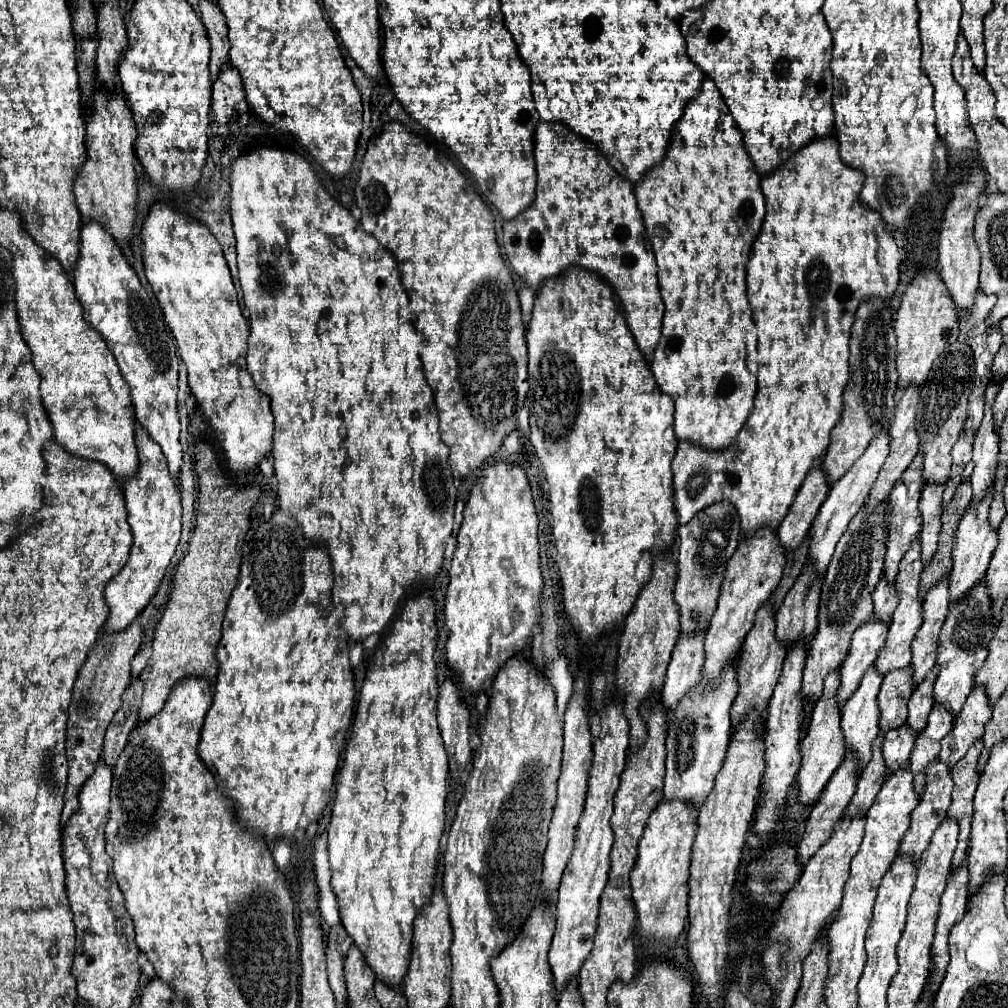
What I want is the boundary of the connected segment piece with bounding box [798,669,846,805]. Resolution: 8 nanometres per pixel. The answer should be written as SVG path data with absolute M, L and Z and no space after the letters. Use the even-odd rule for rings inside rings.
M832 671L826 681L824 681L824 691L822 697L818 699L812 719L810 719L810 727L806 737L800 743L800 753L802 753L802 765L798 771L798 785L800 785L800 801L804 801L806 805L816 801L820 797L820 791L826 787L828 779L832 777L832 773L836 771L836 767L844 761L846 757L846 745L844 745L844 733L840 729L840 707L836 701L836 691L840 687L840 671Z

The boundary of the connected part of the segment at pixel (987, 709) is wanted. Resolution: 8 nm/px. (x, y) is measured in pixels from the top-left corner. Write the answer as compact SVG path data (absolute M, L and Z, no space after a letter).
M974 687L966 697L966 703L960 709L960 713L954 717L954 729L942 741L940 759L946 761L950 767L954 767L974 745L974 741L982 739L984 723L990 717L992 717L992 707L986 689Z

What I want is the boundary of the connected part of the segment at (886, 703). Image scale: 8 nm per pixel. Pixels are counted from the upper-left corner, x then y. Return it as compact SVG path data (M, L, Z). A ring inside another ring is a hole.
M912 667L896 669L886 673L880 695L878 695L878 707L880 707L880 729L890 731L906 723L908 717L908 699L914 691L912 683Z

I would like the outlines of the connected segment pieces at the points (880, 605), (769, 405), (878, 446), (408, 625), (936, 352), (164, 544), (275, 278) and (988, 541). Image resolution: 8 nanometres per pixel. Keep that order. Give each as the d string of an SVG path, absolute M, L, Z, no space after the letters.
M882 575L880 577L880 583L876 585L876 591L874 591L874 613L882 619L882 621L888 621L898 605L898 591L896 591L896 585L890 585L888 579Z
M826 135L822 139L814 139L808 145L804 145L800 151L796 151L782 167L774 169L772 173L762 177L762 193L766 197L766 217L762 223L762 229L752 245L752 253L750 259L746 263L746 279L748 279L748 301L750 301L750 309L754 315L754 323L758 327L758 391L754 397L754 409L750 413L750 417L746 419L744 427L740 429L740 433L736 435L736 439L722 451L708 451L700 445L694 445L690 441L678 441L678 449L672 461L672 473L674 473L674 509L678 515L678 523L684 525L686 521L690 521L698 511L702 511L704 507L720 501L720 499L728 499L740 515L740 523L742 523L742 533L750 535L752 531L756 531L756 527L762 525L770 525L770 527L778 527L780 521L786 517L792 499L796 497L804 477L808 475L810 467L814 465L814 461L828 449L830 445L830 431L832 427L838 423L840 415L842 415L842 391L844 385L850 379L850 367L848 367L848 339L850 339L850 327L854 323L854 313L858 309L858 303L878 295L882 299L890 299L896 291L898 285L898 265L900 265L900 253L896 247L896 241L890 233L890 229L886 227L884 219L880 217L878 211L866 207L864 203L860 203L860 189L864 183L864 173L860 169L854 169L850 165L846 165L840 155L838 155L838 141L834 135Z
M880 429L878 433L876 433L876 437L870 441L870 445L868 445L868 449L864 451L864 455L850 467L850 471L842 477L842 479L838 479L832 487L830 487L830 493L828 493L828 497L826 497L826 501L822 503L822 507L820 507L820 513L818 513L818 517L814 519L814 525L812 525L812 543L810 543L810 557L812 557L812 561L814 561L814 565L816 565L816 569L818 569L818 573L824 573L826 571L826 567L828 567L828 563L830 563L830 557L832 557L832 553L834 553L834 547L836 547L836 543L840 541L840 537L844 535L844 531L848 529L848 523L850 523L850 519L858 513L858 509L864 505L864 501L866 501L866 497L868 497L868 493L870 493L870 489L872 489L872 485L874 485L874 481L876 481L876 477L878 477L878 473L880 473L880 469L882 469L882 465L884 465L884 459L888 457L888 453L890 453L890 435L888 435L888 429Z
M424 591L404 603L390 633L378 645L372 667L360 689L328 827L332 889L338 897L342 925L364 953L376 977L386 981L386 985L400 985L408 969L412 923L416 909L422 909L432 895L444 829L448 757L436 721L436 633L434 599Z
M924 269L912 279L902 295L902 303L894 319L894 331L898 337L898 387L904 389L908 385L922 385L926 381L934 361L948 347L948 339L958 339L960 335L956 313L956 305L938 271Z
M136 423L136 447L138 447L138 471L128 477L122 485L128 507L128 523L132 529L134 545L130 549L130 559L124 569L112 577L106 585L106 603L110 607L110 617L104 625L106 631L122 631L136 619L140 611L146 609L150 599L154 597L164 571L176 551L182 529L182 505L180 505L180 489L176 479L172 479L168 471L168 463L164 461L162 449L156 441L150 439L146 429Z
M256 145L230 167L230 215L236 237L240 287L246 305L245 318L250 319L248 337L248 373L254 377L256 387L270 397L274 413L274 471L278 479L278 499L282 509L300 521L306 539L326 545L334 567L334 589L332 599L336 605L344 605L346 617L342 627L348 631L350 641L364 641L368 635L382 633L406 589L432 579L442 567L442 555L446 539L452 533L452 517L456 503L456 487L452 481L452 469L448 465L448 447L442 443L438 433L438 411L434 395L426 383L422 361L418 357L418 335L412 325L412 311L408 307L408 295L400 279L396 257L376 241L374 235L366 233L362 223L352 213L332 199L324 189L312 165L298 153L282 149L278 145Z
M990 487L986 491L982 501L974 503L974 505L970 501L964 517L960 519L956 543L954 543L954 551L952 551L952 573L950 573L950 601L952 603L956 603L960 597L964 597L968 593L968 589L972 589L972 585L976 585L984 577L984 573L988 569L988 561L998 545L998 531L988 521L992 497L994 497L994 487Z

